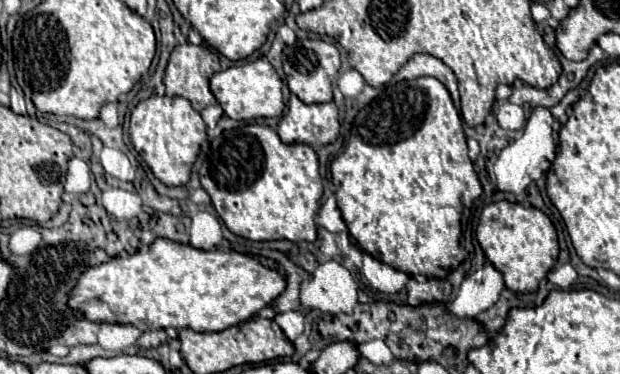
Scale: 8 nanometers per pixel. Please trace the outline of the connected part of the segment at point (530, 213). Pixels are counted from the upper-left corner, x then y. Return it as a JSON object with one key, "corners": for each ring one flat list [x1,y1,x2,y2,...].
{"corners":[[506,200,488,204,480,214,476,238,492,266,502,272,504,284,512,292,534,292,540,280,546,278,546,274,558,260,556,230,548,216,534,206,526,208,522,204,512,204]]}

